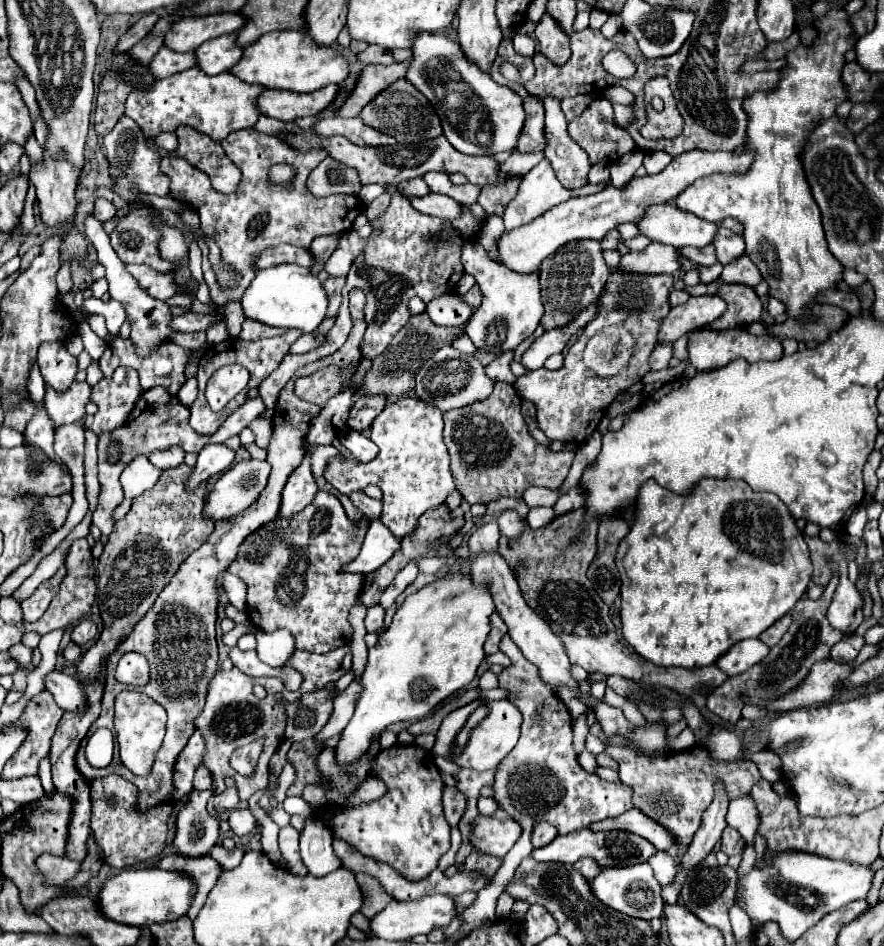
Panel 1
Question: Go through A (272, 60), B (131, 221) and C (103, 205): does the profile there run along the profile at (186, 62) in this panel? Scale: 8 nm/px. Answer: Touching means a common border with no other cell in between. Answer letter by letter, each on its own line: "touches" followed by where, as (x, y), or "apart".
A: apart
B: apart
C: apart

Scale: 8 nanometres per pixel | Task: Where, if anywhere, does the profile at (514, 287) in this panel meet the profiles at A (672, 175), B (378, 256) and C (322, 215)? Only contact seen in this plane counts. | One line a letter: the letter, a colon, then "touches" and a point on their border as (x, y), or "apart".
A: touches (515, 270)
B: touches (462, 266)
C: apart

